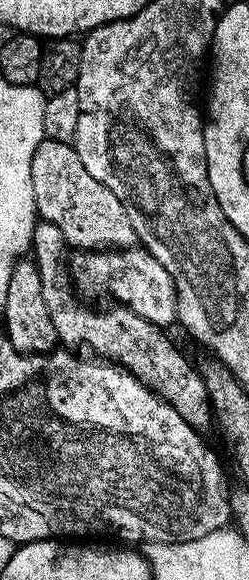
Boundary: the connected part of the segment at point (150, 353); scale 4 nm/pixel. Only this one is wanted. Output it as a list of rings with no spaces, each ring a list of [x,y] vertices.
[[[39,220],[35,224],[32,253],[40,271],[44,303],[48,306],[48,315],[52,315],[52,327],[56,327],[58,341],[74,351],[91,349],[95,358],[121,365],[136,379],[143,381],[156,396],[163,397],[180,413],[184,423],[199,431],[211,428],[210,396],[201,372],[190,366],[181,351],[162,334],[165,332],[159,326],[136,315],[126,305],[114,303],[111,309],[89,309],[86,305],[78,305],[79,298],[69,288],[65,289],[68,285],[64,257],[62,261],[65,249],[68,249],[67,239],[51,221]]]

